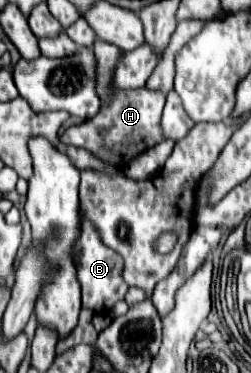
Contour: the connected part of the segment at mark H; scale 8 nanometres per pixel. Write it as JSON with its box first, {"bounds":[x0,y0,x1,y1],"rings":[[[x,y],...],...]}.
{"bounds":[61,41,163,165],"rings":[[[97,41],[93,45],[93,51],[97,53],[97,79],[99,79],[97,93],[101,97],[101,111],[93,119],[85,121],[81,125],[69,127],[61,135],[61,141],[65,145],[83,147],[107,163],[119,165],[119,163],[125,163],[125,161],[137,157],[141,151],[155,147],[157,143],[163,141],[161,127],[159,127],[161,111],[163,111],[163,97],[161,97],[161,93],[149,93],[149,89],[145,89],[145,87],[135,89],[135,91],[111,93],[109,81],[111,81],[115,63],[121,57],[121,49],[113,49],[113,45],[105,45],[103,41]]]}

